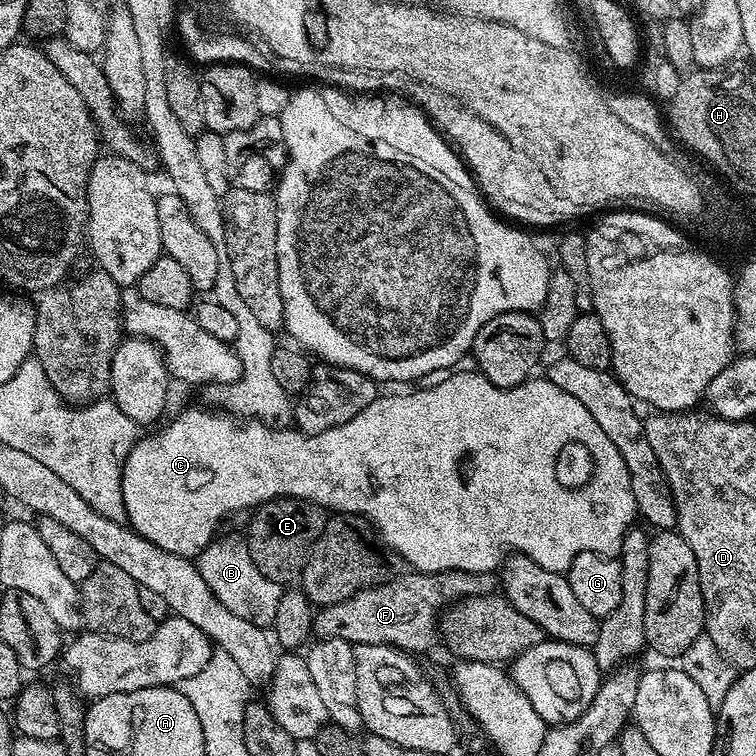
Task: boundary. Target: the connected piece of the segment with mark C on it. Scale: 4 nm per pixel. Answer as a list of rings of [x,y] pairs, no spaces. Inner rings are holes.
[[[465,370],[455,373],[452,378],[439,383],[438,386],[417,387],[416,392],[404,392],[401,396],[377,395],[376,400],[370,402],[370,406],[366,406],[364,412],[354,414],[350,422],[342,422],[342,426],[322,430],[322,434],[317,436],[305,436],[295,427],[273,426],[259,420],[238,422],[237,417],[227,411],[224,413],[211,412],[208,408],[188,408],[185,412],[178,413],[169,424],[161,423],[153,436],[141,435],[140,439],[128,448],[120,485],[127,523],[133,532],[137,532],[154,546],[175,556],[195,558],[214,539],[218,532],[216,527],[231,512],[240,512],[243,508],[255,510],[270,500],[291,498],[308,500],[311,504],[320,505],[329,513],[343,514],[349,518],[360,518],[360,515],[364,515],[376,527],[381,540],[379,543],[387,551],[402,557],[409,569],[418,572],[496,572],[498,561],[501,559],[500,548],[509,548],[509,553],[526,555],[546,570],[567,573],[570,562],[574,562],[574,558],[583,552],[601,552],[604,556],[619,553],[628,529],[637,523],[638,513],[634,502],[634,490],[630,490],[630,474],[626,470],[626,462],[622,462],[618,446],[614,446],[614,442],[606,438],[602,426],[594,422],[594,414],[590,414],[590,410],[586,410],[586,406],[582,406],[578,398],[566,394],[562,386],[554,386],[554,382],[547,378],[536,379],[529,378],[513,388],[496,388],[480,371]]]

